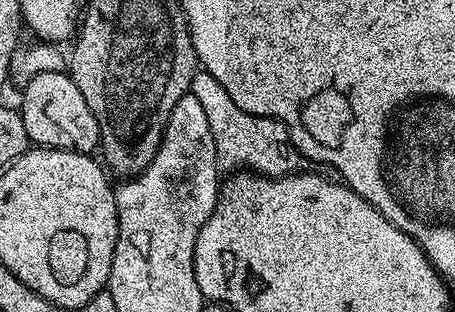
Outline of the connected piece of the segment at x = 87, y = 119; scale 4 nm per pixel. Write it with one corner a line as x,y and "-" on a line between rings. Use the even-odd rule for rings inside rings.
63,70
41,72
27,81
22,89
21,113
32,144
49,150
72,150
78,154
99,150
99,125
93,112
89,112
89,104
85,104
85,96
81,96
77,84
73,84
70,73

